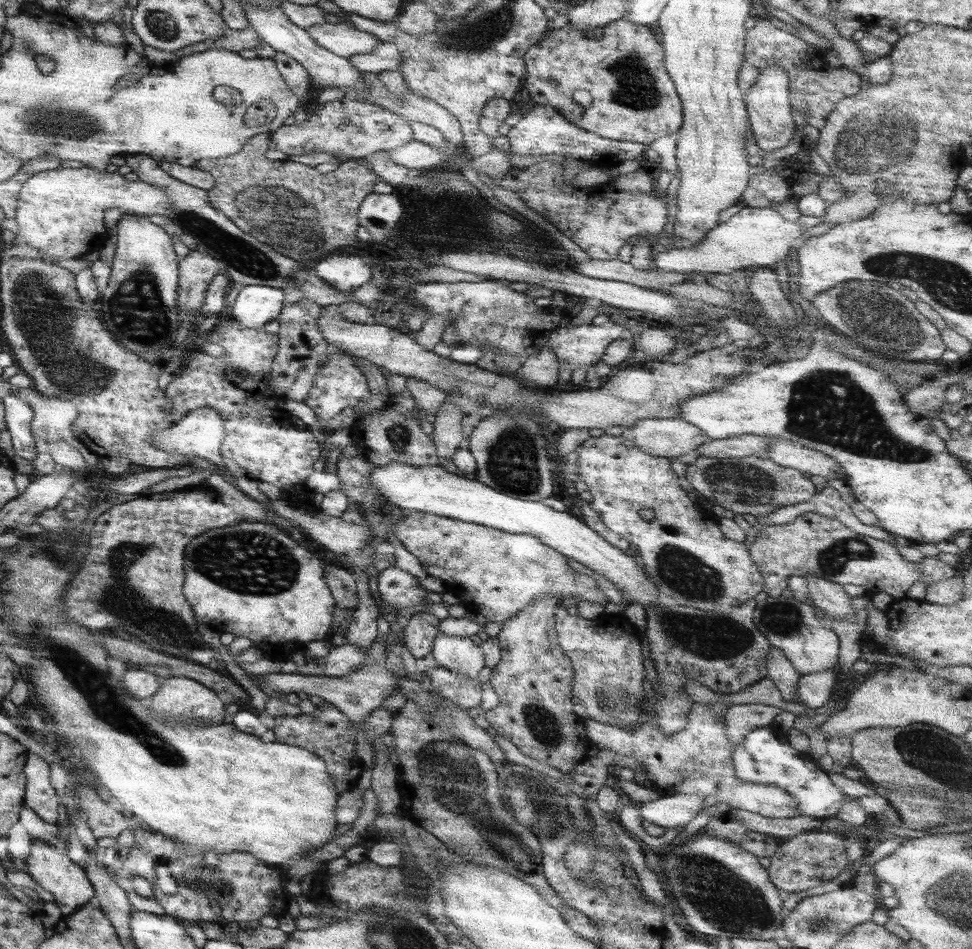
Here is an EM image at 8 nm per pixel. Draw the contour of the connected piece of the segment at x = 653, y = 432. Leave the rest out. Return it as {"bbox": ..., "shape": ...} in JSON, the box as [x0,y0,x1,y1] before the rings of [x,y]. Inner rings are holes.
{"bbox":[622,418,712,459],"shape":[[[682,418],[639,420],[634,426],[628,426],[628,432],[632,437],[622,437],[627,442],[652,456],[668,459],[678,459],[712,440]]]}

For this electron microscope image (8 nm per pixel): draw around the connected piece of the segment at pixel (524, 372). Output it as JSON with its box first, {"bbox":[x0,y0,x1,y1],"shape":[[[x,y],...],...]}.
{"bbox":[514,344,560,387],"shape":[[[545,344],[545,348],[526,358],[522,366],[514,372],[516,378],[520,378],[522,382],[530,386],[552,387],[557,384],[560,370],[559,360],[547,346],[548,344]]]}

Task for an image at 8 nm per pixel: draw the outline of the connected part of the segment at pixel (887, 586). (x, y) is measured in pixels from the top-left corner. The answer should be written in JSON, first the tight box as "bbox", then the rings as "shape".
{"bbox":[748,512,956,600],"shape":[[[814,512],[797,516],[788,524],[764,528],[758,532],[748,552],[764,580],[763,596],[780,596],[791,576],[817,576],[842,586],[856,584],[865,590],[876,588],[900,600],[906,598],[907,590],[919,580],[928,586],[956,574],[952,565],[938,557],[924,557],[918,564],[909,563],[892,544],[858,535],[842,522]]]}

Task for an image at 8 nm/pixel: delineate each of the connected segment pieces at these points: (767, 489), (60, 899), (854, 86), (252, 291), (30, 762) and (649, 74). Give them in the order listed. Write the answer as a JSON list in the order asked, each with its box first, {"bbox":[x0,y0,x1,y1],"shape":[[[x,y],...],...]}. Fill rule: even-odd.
[{"bbox":[686,456,816,516],"shape":[[[698,456],[686,468],[686,479],[696,492],[700,492],[708,502],[733,512],[734,515],[751,514],[768,516],[786,506],[808,502],[816,496],[816,485],[808,476],[792,468],[784,468],[770,460],[754,456],[745,458],[716,459]]]},{"bbox":[24,839,95,916],"shape":[[[39,839],[33,841],[29,857],[24,860],[26,872],[40,888],[48,890],[54,896],[55,903],[59,905],[61,914],[63,916],[70,915],[78,911],[85,903],[92,901],[95,890],[85,870],[79,865],[72,863],[67,854],[61,854],[52,844],[40,847],[38,842]]]},{"bbox":[744,15,861,129],"shape":[[[759,15],[754,28],[747,30],[744,46],[744,61],[756,69],[764,70],[770,65],[780,67],[788,75],[791,105],[799,110],[805,121],[816,129],[822,129],[824,122],[840,100],[854,96],[860,90],[861,76],[846,67],[830,67],[825,53],[816,51],[799,37],[772,26],[768,18]]]},{"bbox":[232,286,284,329],"shape":[[[243,286],[234,300],[232,316],[244,328],[260,329],[277,320],[284,306],[284,291],[271,286]]]},{"bbox":[24,753,60,826],"shape":[[[27,753],[24,806],[31,808],[44,822],[57,826],[60,797],[50,783],[50,764],[39,756]]]},{"bbox":[523,19,683,146],"shape":[[[626,19],[616,20],[615,22],[605,26],[586,28],[586,30],[576,30],[576,28],[572,28],[570,23],[568,23],[567,26],[560,28],[560,30],[551,28],[538,44],[535,44],[534,47],[530,48],[528,52],[524,54],[524,61],[526,74],[523,86],[528,88],[529,96],[534,100],[535,104],[544,106],[548,105],[556,108],[564,119],[568,120],[571,124],[577,125],[578,128],[585,129],[587,132],[606,137],[610,140],[636,142],[648,146],[651,142],[654,142],[654,140],[661,136],[679,132],[679,129],[682,126],[683,106],[680,97],[676,94],[674,82],[670,80],[670,76],[668,76],[666,70],[664,70],[664,54],[662,45],[660,45],[660,42],[656,39],[655,34],[651,32],[649,27],[632,24],[632,22],[628,22]],[[550,80],[556,80],[556,86],[552,86]],[[574,90],[588,90],[590,96],[592,96],[592,104],[586,108],[576,103],[572,98]]]}]

